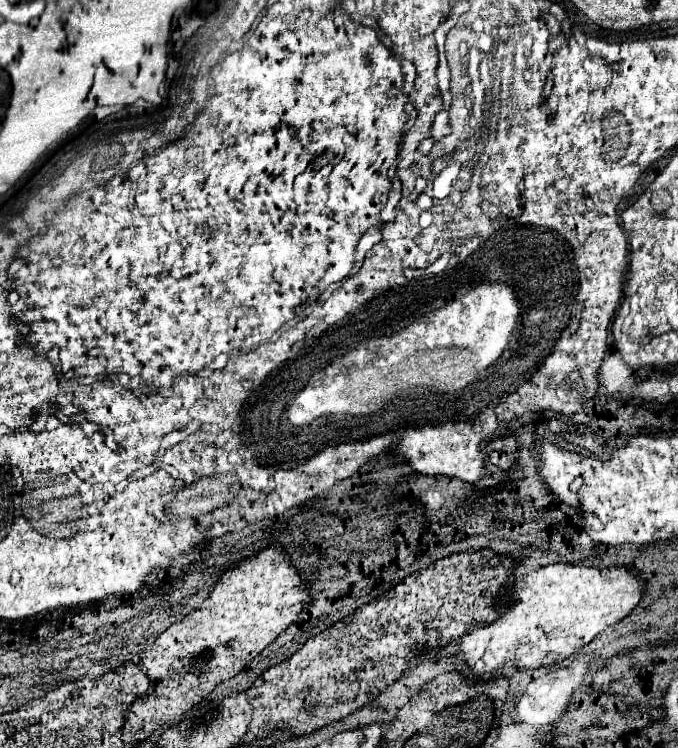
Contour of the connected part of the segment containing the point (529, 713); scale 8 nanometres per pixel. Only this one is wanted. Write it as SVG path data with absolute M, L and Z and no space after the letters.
M590 655L590 657L582 657L576 659L572 665L562 667L562 669L554 669L550 673L546 673L540 679L534 679L528 683L526 691L518 697L516 701L516 717L522 721L522 725L532 725L532 727L540 727L540 725L548 725L552 721L556 721L560 715L564 715L568 711L568 697L574 691L580 691L584 687L584 675L588 671L588 663L592 659L596 659L598 655Z

